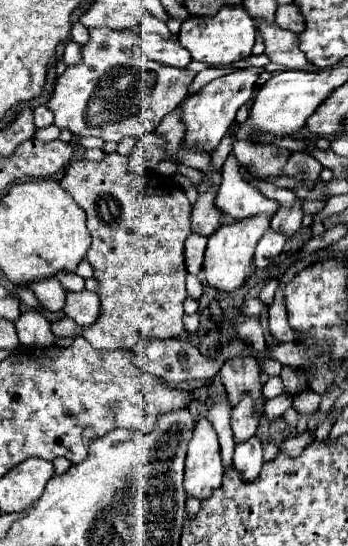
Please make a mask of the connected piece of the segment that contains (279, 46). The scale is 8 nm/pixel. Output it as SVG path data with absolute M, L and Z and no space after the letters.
M261 22L259 32L265 40L265 54L271 58L271 62L289 68L303 68L309 72L315 72L317 68L311 66L305 58L305 54L299 50L299 34L283 30L277 22Z

